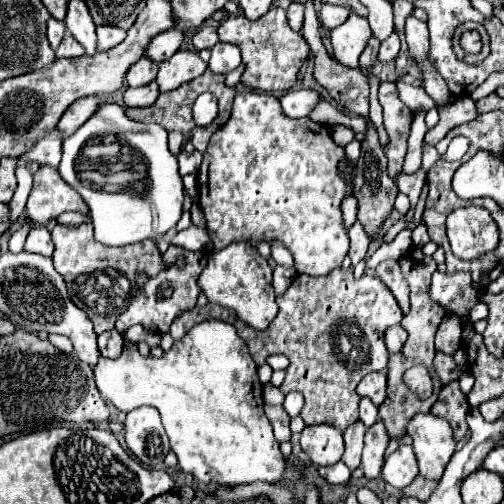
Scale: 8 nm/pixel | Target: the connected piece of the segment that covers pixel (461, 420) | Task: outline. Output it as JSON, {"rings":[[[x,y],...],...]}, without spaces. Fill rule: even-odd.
{"rings":[[[452,382],[452,384],[444,386],[440,390],[440,396],[438,396],[436,404],[432,406],[432,412],[436,416],[446,418],[450,422],[450,426],[454,428],[456,440],[462,440],[468,432],[468,426],[466,426],[468,410],[470,410],[470,406],[466,402],[466,396],[460,392],[458,382]]]}

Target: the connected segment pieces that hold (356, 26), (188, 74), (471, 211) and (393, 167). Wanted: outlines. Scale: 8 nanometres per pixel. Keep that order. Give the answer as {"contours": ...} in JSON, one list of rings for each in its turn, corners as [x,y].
{"contours":[[[[350,12],[350,18],[330,34],[334,60],[346,68],[358,68],[358,56],[362,54],[370,36],[372,32],[368,20]]],[[[178,50],[170,60],[164,60],[160,64],[160,70],[158,70],[158,76],[156,76],[160,92],[176,90],[184,82],[198,78],[206,70],[206,66],[208,64],[202,62],[198,52]]],[[[468,206],[458,208],[448,216],[448,238],[452,252],[458,258],[472,260],[496,248],[498,228],[488,210]]],[[[394,82],[380,84],[378,100],[384,110],[384,128],[388,132],[388,146],[384,146],[384,152],[388,158],[388,176],[396,182],[398,174],[402,174],[404,156],[408,152],[408,134],[410,134],[410,124],[412,124],[412,112],[406,104],[400,102]]]]}

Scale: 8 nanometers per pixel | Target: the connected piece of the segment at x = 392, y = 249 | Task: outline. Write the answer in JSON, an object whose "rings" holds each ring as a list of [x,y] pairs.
{"rings":[[[402,230],[391,243],[383,243],[381,247],[366,260],[367,268],[375,268],[380,262],[388,259],[398,261],[400,256],[410,248],[412,230]]]}

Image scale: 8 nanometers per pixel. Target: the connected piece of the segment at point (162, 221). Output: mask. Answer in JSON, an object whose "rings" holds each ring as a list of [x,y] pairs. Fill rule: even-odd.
{"rings":[[[100,104],[100,112],[96,112],[96,116],[92,116],[92,120],[84,124],[84,128],[80,128],[76,134],[64,140],[64,152],[62,152],[62,162],[58,170],[64,182],[68,182],[88,204],[90,218],[94,224],[94,238],[106,246],[126,246],[126,244],[134,244],[142,240],[158,240],[170,228],[174,228],[182,216],[182,202],[184,202],[182,176],[178,174],[176,156],[172,156],[168,150],[164,128],[160,128],[158,124],[142,124],[142,122],[130,120],[128,116],[124,116],[124,108],[120,108],[118,104]],[[108,134],[114,136],[118,142],[138,150],[144,156],[148,166],[148,182],[150,182],[150,188],[146,190],[144,196],[138,196],[132,192],[94,194],[94,190],[84,186],[82,180],[78,178],[74,162],[80,156],[86,142],[92,138],[108,136]]]}

